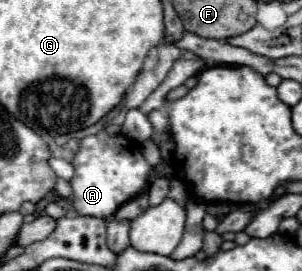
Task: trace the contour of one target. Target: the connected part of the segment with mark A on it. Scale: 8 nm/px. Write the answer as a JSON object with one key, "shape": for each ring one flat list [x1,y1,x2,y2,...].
{"shape":[[97,132,79,140,79,150,71,160,75,174,69,180,71,198,65,200,77,210,81,216,95,216,109,220,115,216,121,204,129,202,133,196,139,196,149,188,151,166,141,154,141,144,123,136,123,134,107,134]]}

